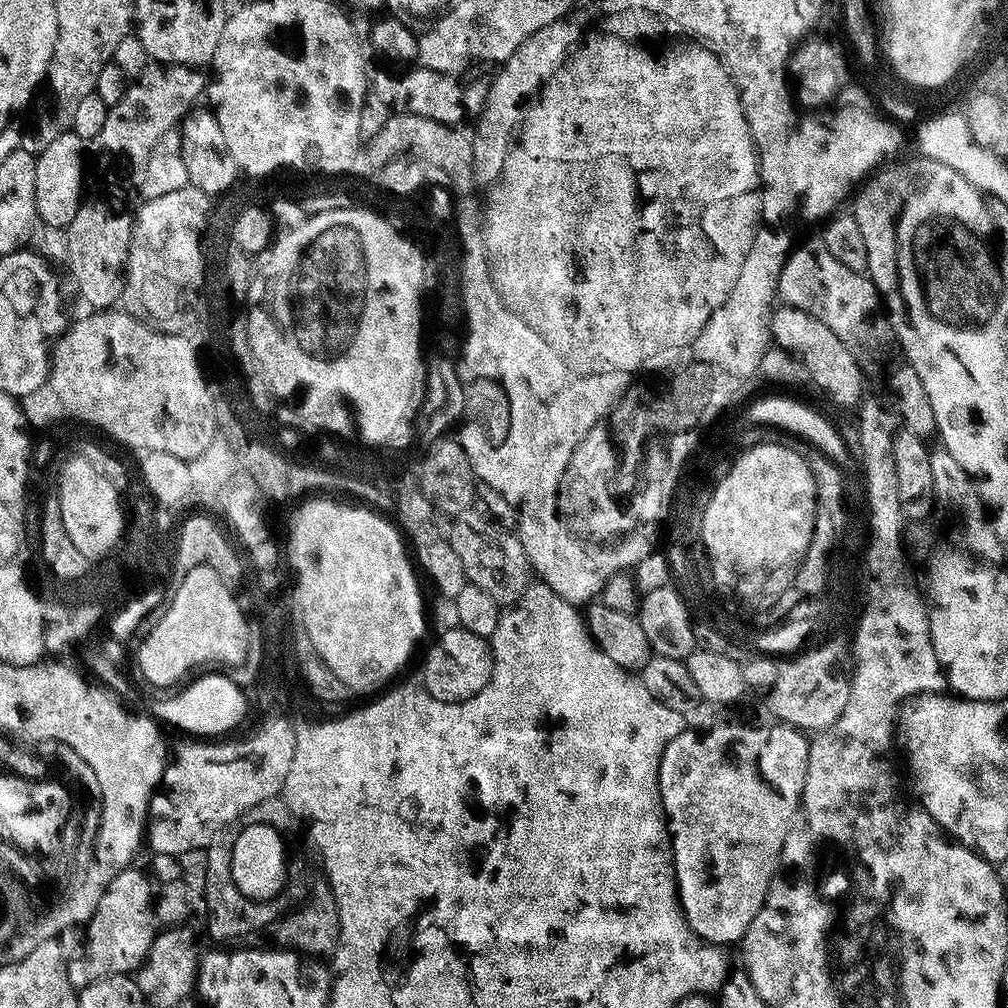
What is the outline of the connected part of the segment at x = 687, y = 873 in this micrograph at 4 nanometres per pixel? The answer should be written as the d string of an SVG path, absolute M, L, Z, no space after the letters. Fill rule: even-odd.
M772 722L769 725L769 728L751 728L748 724L720 724L709 732L686 730L664 747L660 763L660 793L664 817L668 819L668 836L672 839L672 865L676 871L676 892L680 896L680 909L684 912L690 930L694 930L694 934L698 934L706 944L736 946L743 940L750 922L754 922L754 914L758 914L758 910L762 910L766 902L770 882L780 868L782 846L786 846L786 834L790 834L800 810L800 799L804 793L808 769L809 737L801 729L787 724Z

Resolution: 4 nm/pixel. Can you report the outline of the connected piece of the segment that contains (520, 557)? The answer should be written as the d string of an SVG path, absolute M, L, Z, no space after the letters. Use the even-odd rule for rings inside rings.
M475 510L451 517L449 524L452 525L447 525L446 539L450 546L454 546L454 554L458 554L462 570L466 570L468 583L478 586L478 590L486 590L498 605L511 606L519 602L534 580L532 564L519 535L507 528L499 528Z

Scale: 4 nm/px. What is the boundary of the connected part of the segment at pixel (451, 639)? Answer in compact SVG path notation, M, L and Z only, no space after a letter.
M462 627L446 630L435 638L437 640L424 660L423 688L434 698L451 704L474 698L474 694L478 694L478 690L482 690L492 677L491 643Z

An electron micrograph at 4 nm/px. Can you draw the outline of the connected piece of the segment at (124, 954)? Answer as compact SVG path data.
M129 866L104 887L102 898L86 925L88 937L84 940L84 953L77 960L75 957L68 961L72 988L85 988L107 976L135 973L146 958L158 931L158 921L154 911L154 888L149 877L145 873L144 876L136 866Z

